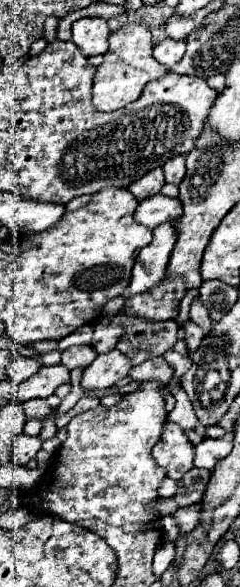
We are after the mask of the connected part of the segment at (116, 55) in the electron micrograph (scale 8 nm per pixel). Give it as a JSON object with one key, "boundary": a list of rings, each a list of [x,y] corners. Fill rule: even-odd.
{"boundary":[[[127,23],[119,31],[109,35],[109,49],[105,55],[105,61],[97,67],[95,79],[93,79],[93,105],[97,111],[117,111],[133,101],[139,99],[143,87],[163,77],[167,71],[161,63],[157,63],[151,55],[153,43],[151,33],[145,25],[139,23]]]}

